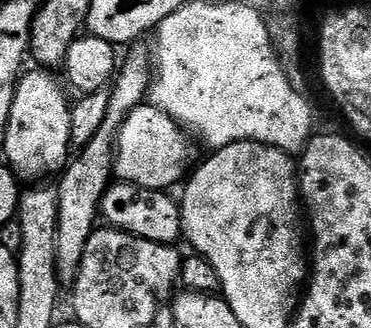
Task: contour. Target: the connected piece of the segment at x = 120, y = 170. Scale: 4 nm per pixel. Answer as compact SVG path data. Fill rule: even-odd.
M152 104L137 106L127 116L117 136L116 177L120 181L130 182L143 188L168 191L173 188L169 186L175 185L177 181L180 183L190 169L189 142L191 143L190 135L178 126L174 118L167 116Z

